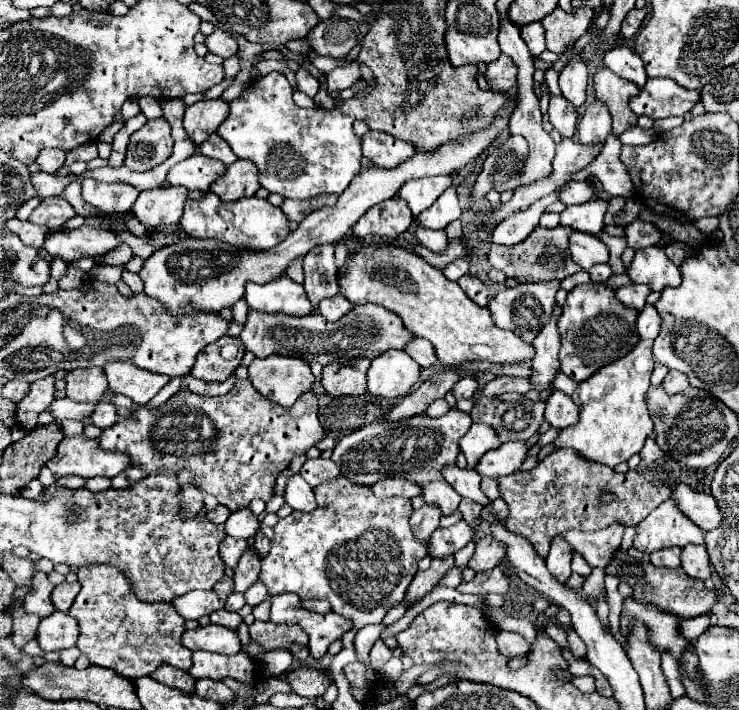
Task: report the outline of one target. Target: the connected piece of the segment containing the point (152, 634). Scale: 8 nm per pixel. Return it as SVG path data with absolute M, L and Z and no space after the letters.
M82 567L78 571L78 581L82 591L70 607L70 615L78 619L80 627L76 647L92 665L108 667L126 679L150 675L164 663L188 671L192 665L192 651L182 645L186 627L172 603L138 601L116 567Z

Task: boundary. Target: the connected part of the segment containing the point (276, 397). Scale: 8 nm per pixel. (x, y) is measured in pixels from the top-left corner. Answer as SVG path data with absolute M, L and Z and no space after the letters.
M270 355L264 359L254 359L248 373L256 391L284 407L292 405L302 393L310 391L314 383L310 365L296 357Z

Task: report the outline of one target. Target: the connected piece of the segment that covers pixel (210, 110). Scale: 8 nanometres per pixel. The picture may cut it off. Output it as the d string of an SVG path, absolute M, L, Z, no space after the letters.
M204 99L194 103L186 109L184 115L184 129L188 139L192 139L196 145L202 145L216 129L218 125L228 117L228 103L222 99Z

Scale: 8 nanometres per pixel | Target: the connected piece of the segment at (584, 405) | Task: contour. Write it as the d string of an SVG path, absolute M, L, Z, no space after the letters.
M640 341L628 355L578 383L572 399L580 407L580 421L562 429L554 441L556 447L570 447L586 459L604 463L608 467L616 467L618 463L628 461L644 447L646 437L654 431L654 423L646 407L646 391L650 387L650 375L654 369L650 349L652 341Z

